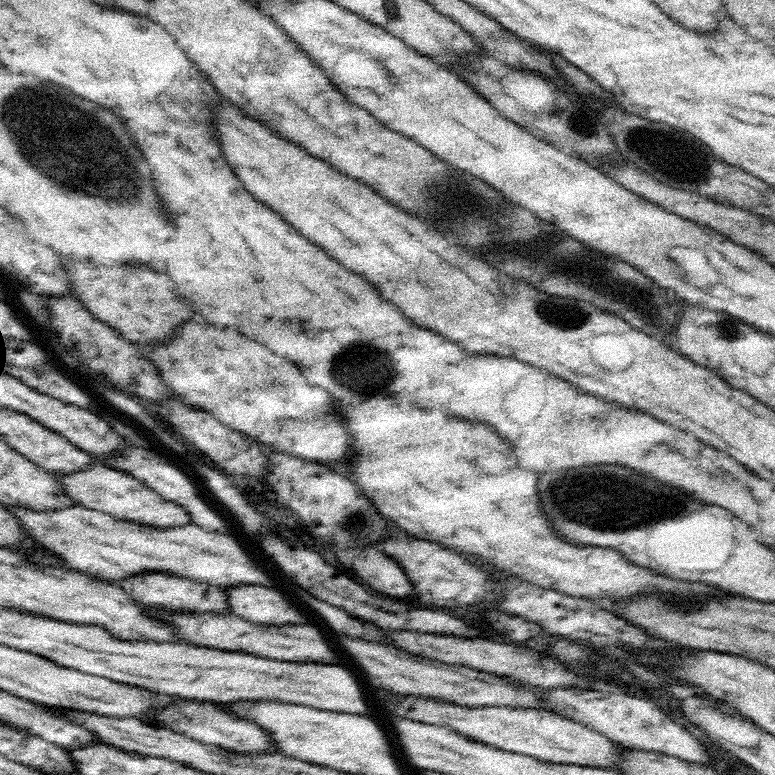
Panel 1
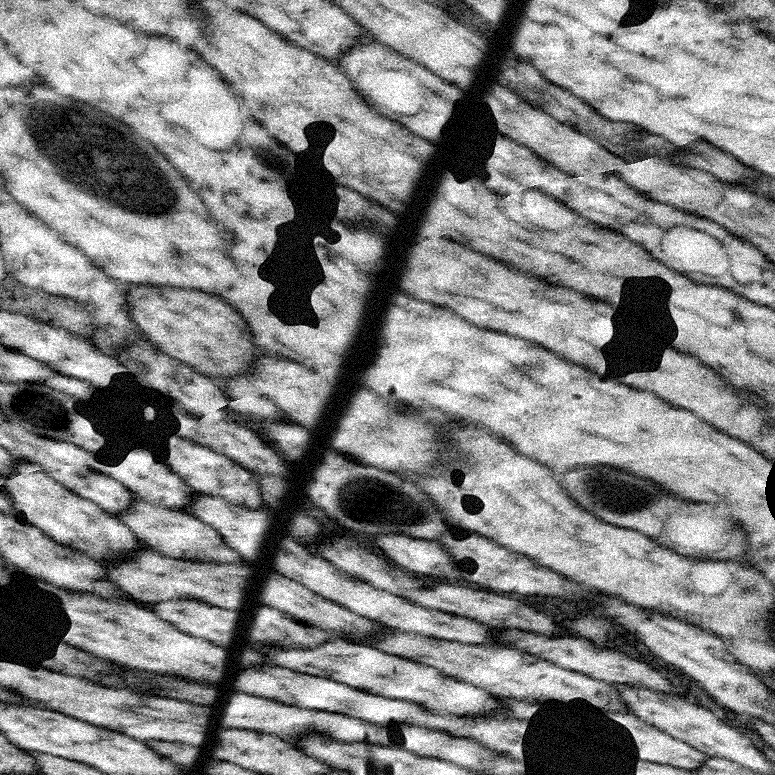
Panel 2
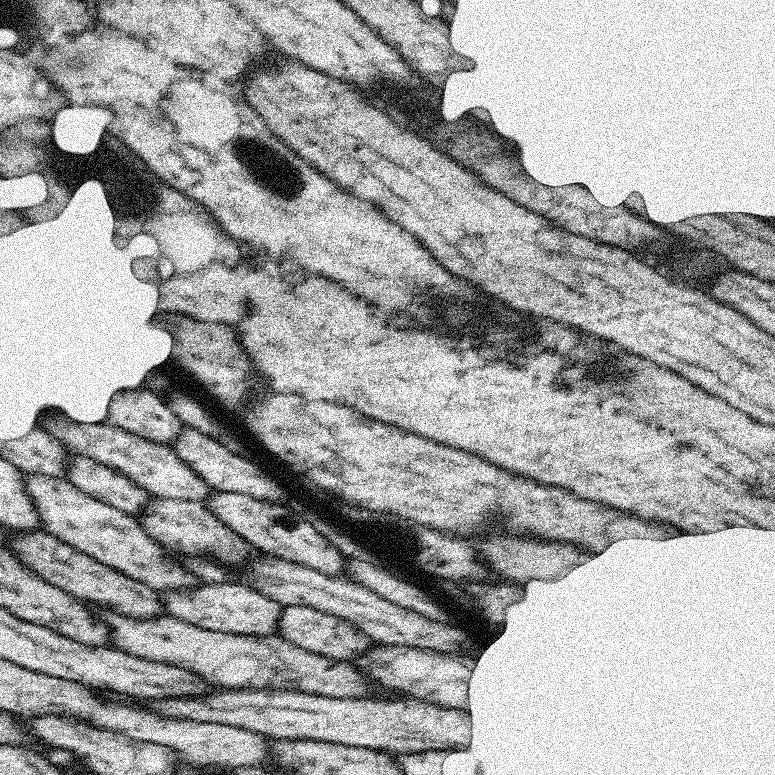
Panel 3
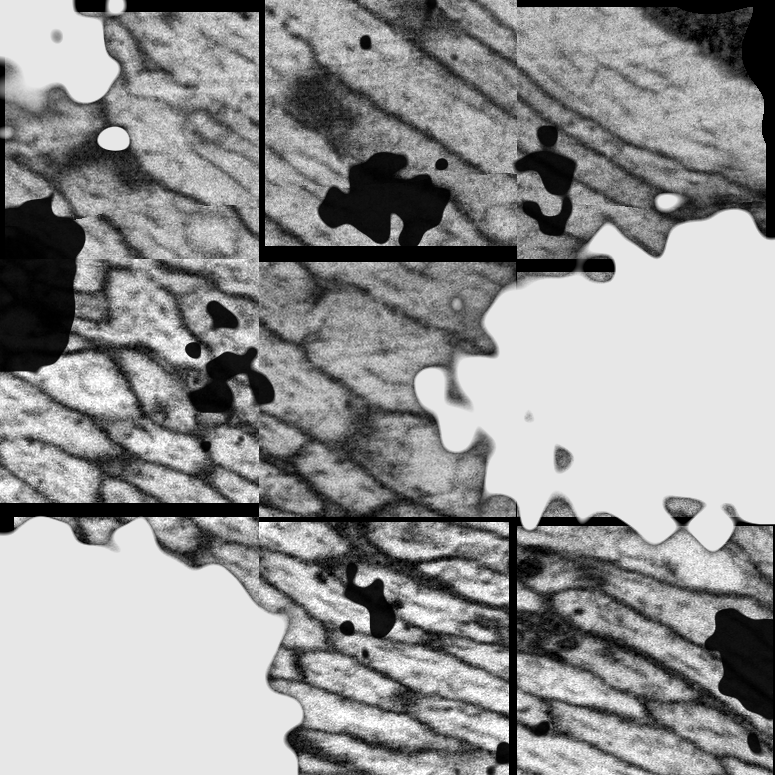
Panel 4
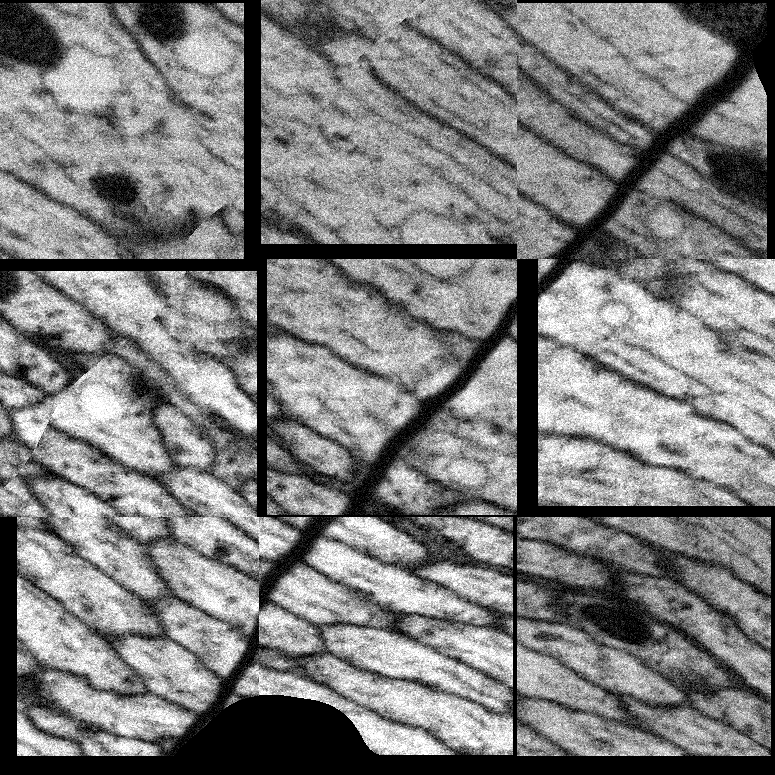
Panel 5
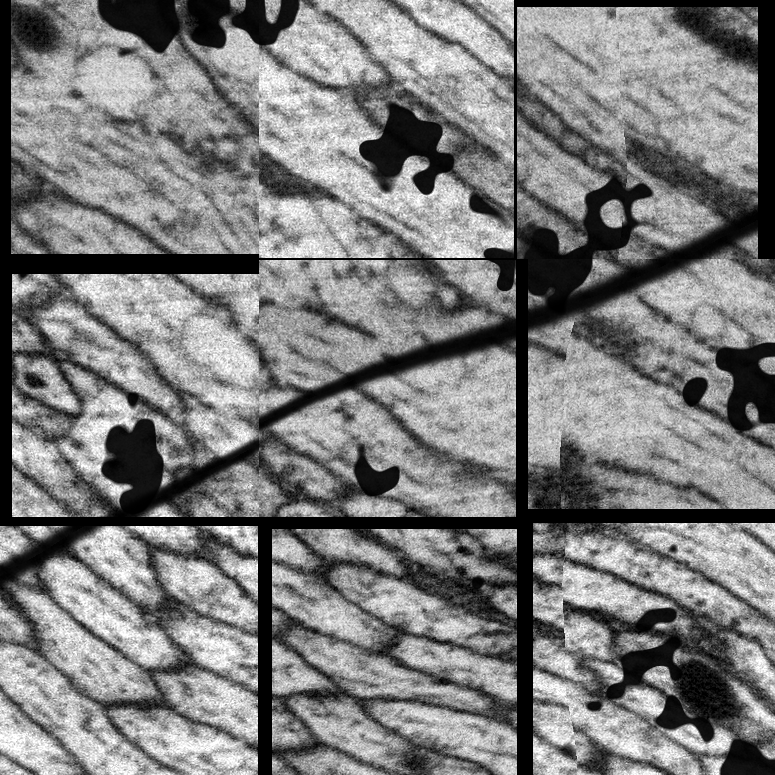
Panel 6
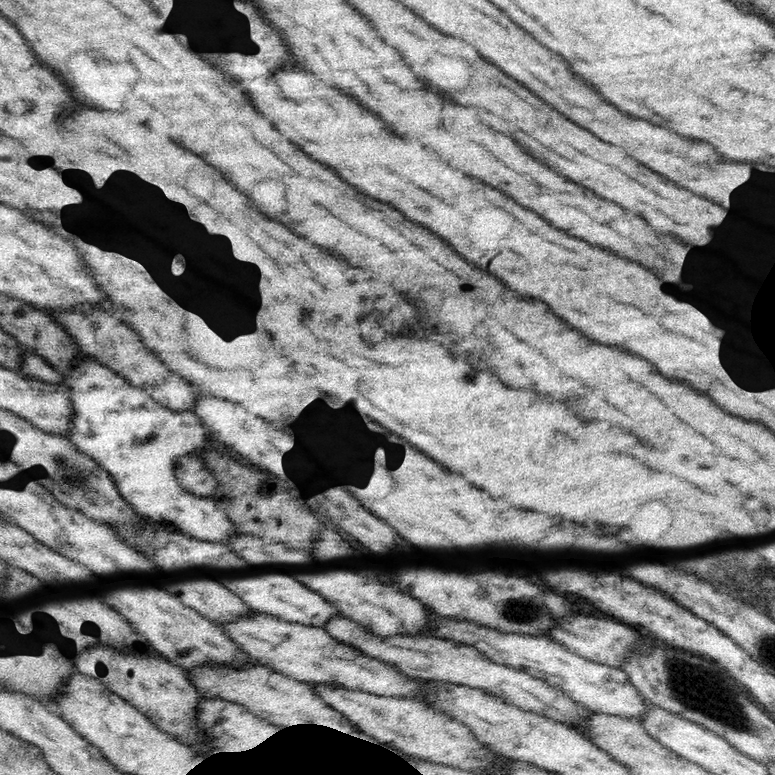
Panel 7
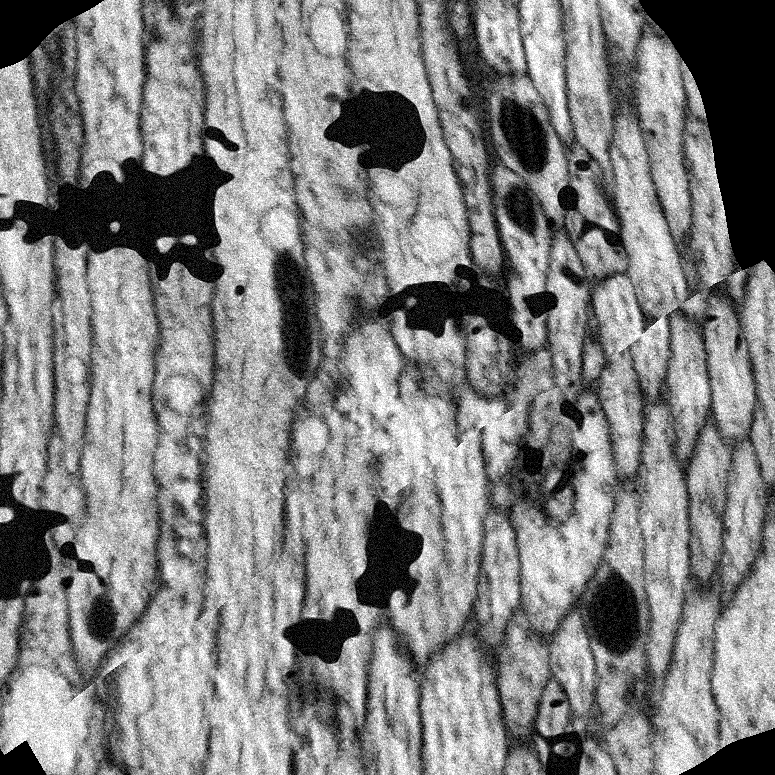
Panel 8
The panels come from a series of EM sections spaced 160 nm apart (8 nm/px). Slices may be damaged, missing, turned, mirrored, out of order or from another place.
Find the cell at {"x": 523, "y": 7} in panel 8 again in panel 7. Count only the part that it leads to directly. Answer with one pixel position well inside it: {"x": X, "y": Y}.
{"x": 604, "y": 691}

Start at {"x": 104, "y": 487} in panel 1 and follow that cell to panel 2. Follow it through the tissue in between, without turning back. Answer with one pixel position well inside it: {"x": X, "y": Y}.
{"x": 178, "y": 535}

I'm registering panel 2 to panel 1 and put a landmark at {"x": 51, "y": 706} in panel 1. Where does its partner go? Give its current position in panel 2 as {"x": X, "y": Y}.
{"x": 62, "y": 714}

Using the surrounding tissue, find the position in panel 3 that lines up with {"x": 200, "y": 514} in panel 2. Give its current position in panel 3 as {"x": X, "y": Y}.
{"x": 174, "y": 486}

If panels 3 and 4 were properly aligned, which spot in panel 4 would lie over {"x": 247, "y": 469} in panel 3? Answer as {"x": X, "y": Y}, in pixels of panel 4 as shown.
{"x": 242, "y": 478}

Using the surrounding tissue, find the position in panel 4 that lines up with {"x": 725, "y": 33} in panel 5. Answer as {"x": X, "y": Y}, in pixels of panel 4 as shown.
{"x": 677, "y": 30}

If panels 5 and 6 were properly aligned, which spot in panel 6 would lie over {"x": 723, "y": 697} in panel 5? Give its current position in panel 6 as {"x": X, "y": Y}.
{"x": 736, "y": 717}

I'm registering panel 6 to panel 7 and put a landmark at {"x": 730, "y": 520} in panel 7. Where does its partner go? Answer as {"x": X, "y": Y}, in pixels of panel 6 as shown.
{"x": 734, "y": 467}

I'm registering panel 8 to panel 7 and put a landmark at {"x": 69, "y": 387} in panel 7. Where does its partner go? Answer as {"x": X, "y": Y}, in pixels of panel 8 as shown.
{"x": 543, "y": 668}

